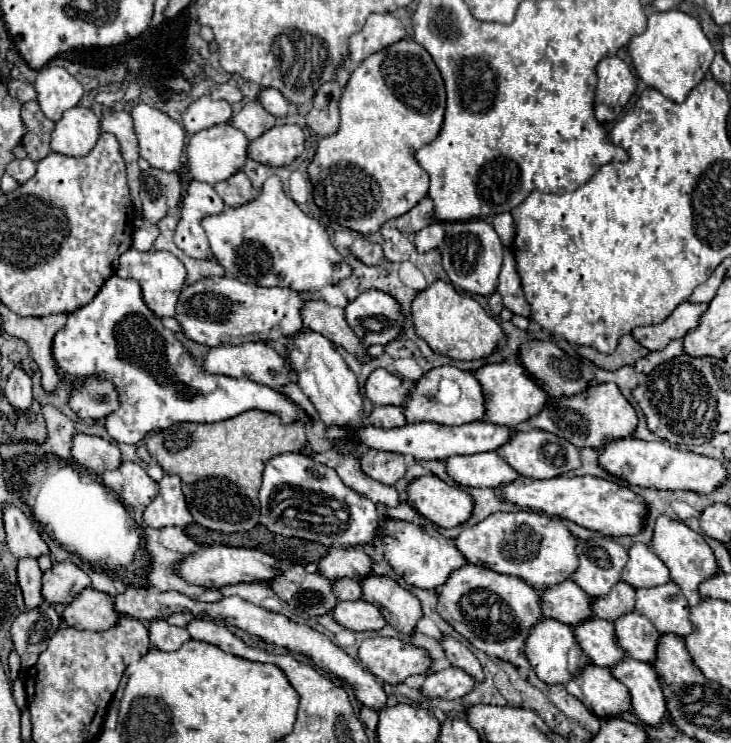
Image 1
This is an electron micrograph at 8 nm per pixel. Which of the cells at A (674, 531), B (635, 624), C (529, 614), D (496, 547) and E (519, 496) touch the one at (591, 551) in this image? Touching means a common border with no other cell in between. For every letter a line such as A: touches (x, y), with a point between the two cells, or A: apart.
A: apart
B: apart
C: apart
D: touches (577, 558)
E: touches (605, 535)

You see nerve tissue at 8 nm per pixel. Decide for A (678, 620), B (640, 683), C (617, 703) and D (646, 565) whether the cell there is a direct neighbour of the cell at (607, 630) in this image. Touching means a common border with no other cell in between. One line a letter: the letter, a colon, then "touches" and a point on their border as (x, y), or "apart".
A: apart
B: touches (616, 662)
C: touches (599, 665)
D: apart

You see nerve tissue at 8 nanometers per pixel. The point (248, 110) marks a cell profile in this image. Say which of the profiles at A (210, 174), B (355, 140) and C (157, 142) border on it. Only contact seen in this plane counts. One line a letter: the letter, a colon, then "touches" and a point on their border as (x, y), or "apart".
A: touches (240, 130)
B: apart
C: apart

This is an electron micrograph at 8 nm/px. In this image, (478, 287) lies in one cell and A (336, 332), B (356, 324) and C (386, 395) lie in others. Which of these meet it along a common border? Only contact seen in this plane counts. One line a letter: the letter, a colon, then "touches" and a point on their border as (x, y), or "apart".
A: apart
B: apart
C: apart

